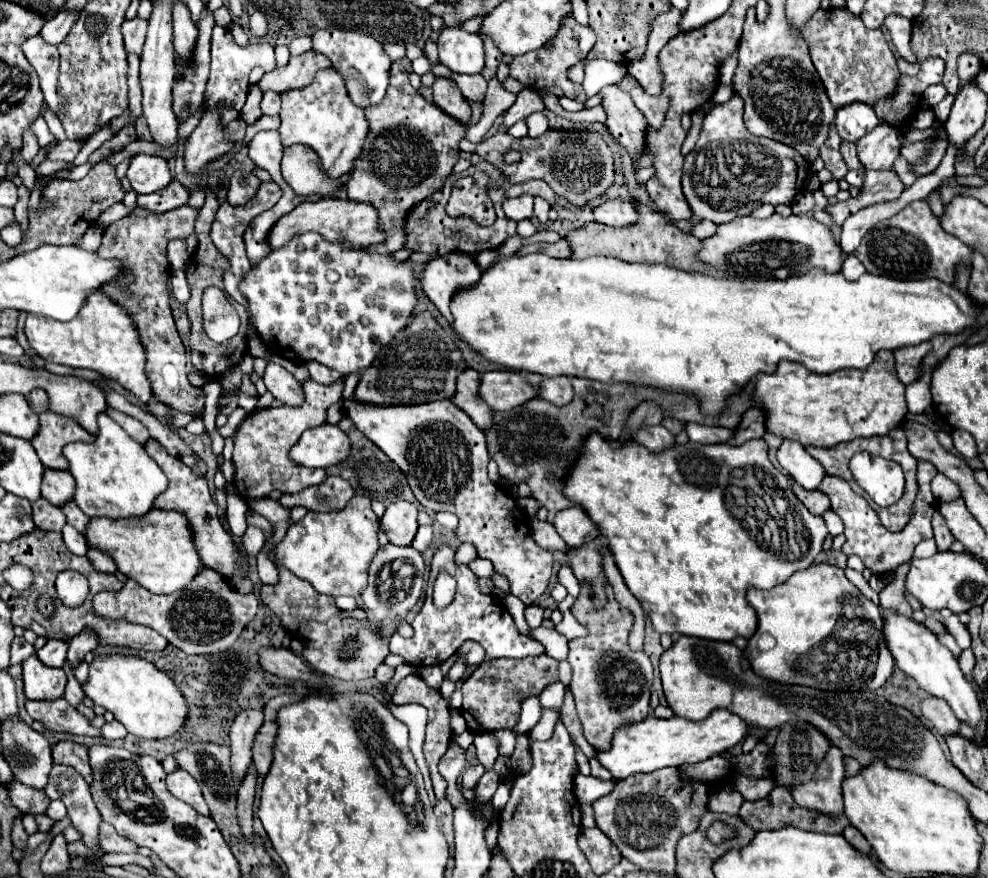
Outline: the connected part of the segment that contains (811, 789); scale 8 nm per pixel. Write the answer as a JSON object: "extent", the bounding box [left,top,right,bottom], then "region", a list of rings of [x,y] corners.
{"extent":[791,746,845,816],"region":[[[831,746],[825,758],[819,762],[813,778],[805,784],[793,786],[791,794],[799,806],[839,816],[844,812],[843,794],[841,794],[843,780],[845,780],[843,752],[837,746]]]}

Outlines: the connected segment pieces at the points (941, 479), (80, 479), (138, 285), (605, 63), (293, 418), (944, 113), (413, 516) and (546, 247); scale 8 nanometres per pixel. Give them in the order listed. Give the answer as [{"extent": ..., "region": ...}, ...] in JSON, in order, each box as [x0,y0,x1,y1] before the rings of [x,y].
[{"extent":[931,474,961,502],"region":[[[937,474],[931,482],[933,486],[933,496],[939,500],[939,502],[951,502],[955,498],[961,496],[961,490],[957,490],[957,486],[953,482],[949,482],[949,478]]]},{"extent":[65,414,167,520],"region":[[[107,414],[99,416],[99,434],[95,442],[65,446],[65,458],[71,464],[69,472],[77,480],[75,502],[89,518],[119,520],[143,516],[153,508],[153,500],[167,490],[167,476],[157,462]]]},{"extent":[99,206,205,414],"region":[[[191,206],[175,208],[173,212],[155,214],[145,208],[135,208],[127,218],[113,222],[105,234],[103,244],[99,248],[99,256],[105,258],[117,258],[121,260],[129,270],[135,274],[135,284],[129,284],[127,280],[119,280],[117,284],[109,284],[109,288],[103,288],[105,294],[109,294],[119,306],[123,306],[135,320],[145,350],[147,350],[147,376],[153,386],[155,398],[179,412],[187,414],[201,414],[205,408],[205,394],[199,388],[193,388],[187,380],[187,368],[185,368],[185,346],[177,334],[171,308],[169,308],[169,262],[167,262],[167,244],[173,238],[187,238],[193,234],[193,226],[197,220],[197,210]]]},{"extent":[583,60,627,96],"region":[[[589,60],[589,64],[585,64],[583,88],[589,96],[595,96],[601,88],[615,84],[625,72],[627,70],[621,64],[613,64],[609,60]]]},{"extent":[233,380,343,500],"region":[[[307,380],[303,382],[305,390],[305,404],[301,408],[289,408],[289,406],[277,406],[277,408],[263,408],[257,412],[251,412],[241,426],[235,432],[235,450],[233,450],[233,464],[235,464],[235,488],[245,500],[253,498],[267,498],[271,490],[281,490],[285,494],[301,492],[309,486],[317,486],[325,482],[327,472],[325,470],[311,470],[305,466],[299,466],[289,458],[289,450],[297,444],[301,434],[307,428],[315,428],[325,424],[325,414],[331,404],[341,400],[343,382],[331,384],[329,388]]]},{"extent":[931,94,955,120],"region":[[[947,94],[947,96],[945,96],[941,102],[939,102],[939,104],[935,104],[935,106],[931,108],[931,110],[935,112],[937,120],[947,120],[947,116],[949,116],[949,108],[953,106],[953,100],[955,100],[955,98]]]},{"extent":[381,502,417,546],"region":[[[395,502],[387,506],[385,516],[381,518],[383,530],[387,532],[389,542],[399,546],[411,546],[415,534],[417,534],[417,508],[409,502]]]},{"extent":[519,240,571,258],"region":[[[559,240],[555,244],[533,244],[533,246],[523,246],[519,248],[519,256],[521,254],[533,254],[533,252],[541,252],[547,254],[551,258],[569,258],[571,256],[571,246],[565,240]]]}]

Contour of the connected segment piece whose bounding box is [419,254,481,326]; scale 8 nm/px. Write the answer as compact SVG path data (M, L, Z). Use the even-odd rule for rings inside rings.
M447 254L429 262L421 272L421 286L443 318L453 324L449 304L461 288L471 288L481 278L477 264L467 254Z

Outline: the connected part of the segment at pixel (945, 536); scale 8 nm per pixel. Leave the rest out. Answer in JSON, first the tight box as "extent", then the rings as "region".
{"extent":[933,510,953,550],"region":[[[935,510],[935,514],[933,514],[933,532],[935,532],[935,542],[937,542],[939,550],[947,550],[953,544],[953,536],[939,510]]]}

